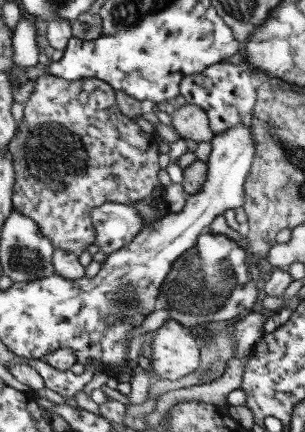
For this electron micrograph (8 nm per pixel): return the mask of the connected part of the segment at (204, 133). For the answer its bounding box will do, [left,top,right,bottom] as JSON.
[170,104,216,143]

